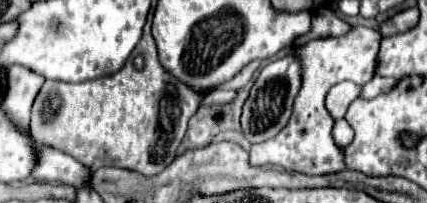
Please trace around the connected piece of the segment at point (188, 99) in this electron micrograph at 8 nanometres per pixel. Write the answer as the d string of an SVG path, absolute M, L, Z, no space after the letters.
M147 19L141 41L133 49L121 71L117 71L115 75L89 83L45 81L33 103L31 135L37 143L75 157L87 169L109 165L137 171L145 177L155 177L175 159L177 147L187 131L187 121L199 109L203 97L205 95L193 95L189 87L181 87L177 79L169 79L169 75L165 75L165 69L157 61L157 47L151 35L151 19Z

